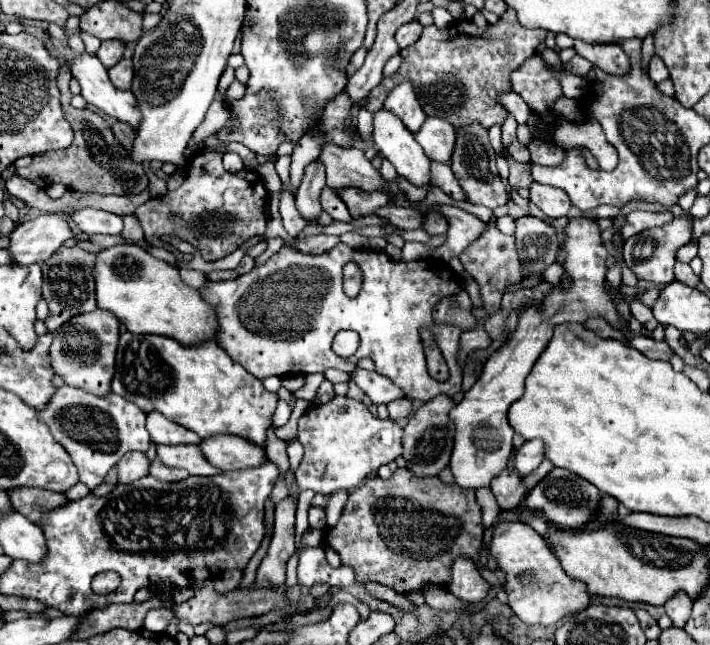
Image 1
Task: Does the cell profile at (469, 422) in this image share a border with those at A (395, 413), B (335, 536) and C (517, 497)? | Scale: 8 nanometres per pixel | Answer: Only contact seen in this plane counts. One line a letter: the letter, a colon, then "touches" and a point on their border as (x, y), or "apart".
A: apart
B: touches (464, 487)
C: touches (495, 475)

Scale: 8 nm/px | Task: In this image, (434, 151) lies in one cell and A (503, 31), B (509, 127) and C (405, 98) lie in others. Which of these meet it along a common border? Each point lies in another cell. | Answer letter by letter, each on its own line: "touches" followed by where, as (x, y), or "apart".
A: touches (443, 119)
B: apart
C: touches (420, 126)

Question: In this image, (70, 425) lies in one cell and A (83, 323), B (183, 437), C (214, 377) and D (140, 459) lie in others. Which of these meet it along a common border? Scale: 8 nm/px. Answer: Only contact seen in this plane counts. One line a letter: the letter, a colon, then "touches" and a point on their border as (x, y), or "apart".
A: touches (85, 390)
B: touches (146, 429)
C: touches (129, 400)
D: touches (129, 451)

